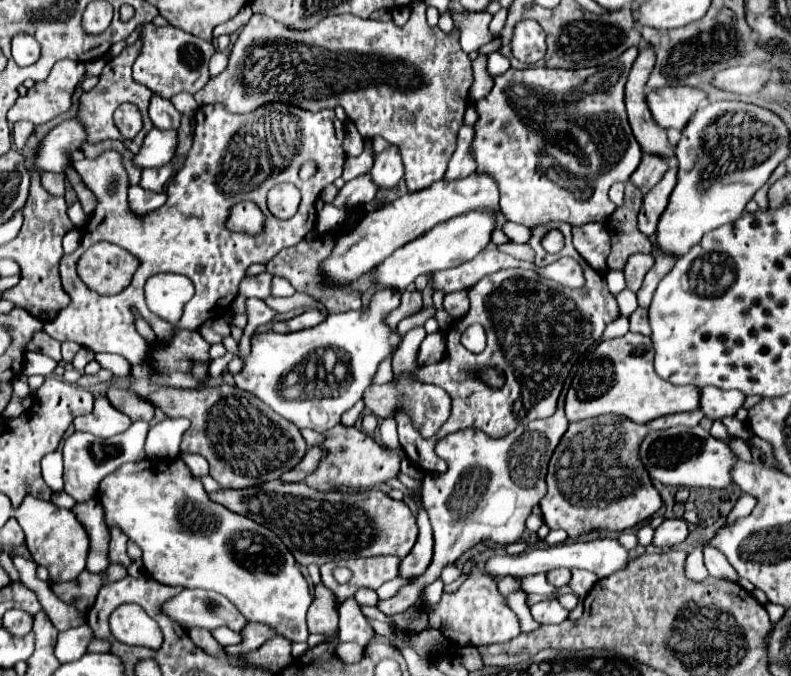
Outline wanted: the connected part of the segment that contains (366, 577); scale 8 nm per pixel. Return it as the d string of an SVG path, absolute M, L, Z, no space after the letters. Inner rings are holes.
M373 556L373 558L355 558L345 562L347 568L353 570L353 578L347 584L339 584L333 578L333 570L337 568L335 562L321 566L321 580L337 598L337 606L341 606L347 598L355 596L359 588L377 590L383 582L393 580L397 576L399 558L395 556Z

